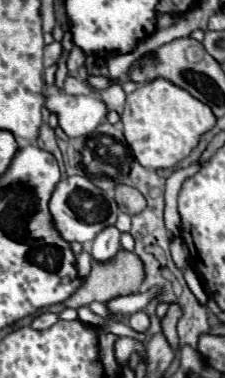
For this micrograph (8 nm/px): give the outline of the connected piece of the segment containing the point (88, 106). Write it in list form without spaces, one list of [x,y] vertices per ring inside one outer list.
[[[57,93],[47,97],[47,109],[59,115],[59,127],[69,135],[69,137],[83,137],[91,133],[91,129],[97,129],[105,119],[107,119],[107,105],[97,97],[97,95],[67,95],[67,93]]]

